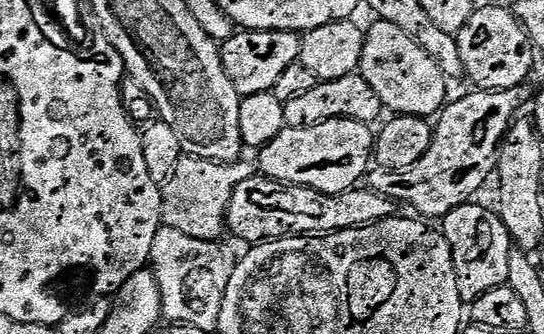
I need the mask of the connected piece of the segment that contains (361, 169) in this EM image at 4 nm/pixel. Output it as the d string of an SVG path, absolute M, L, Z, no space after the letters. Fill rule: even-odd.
M328 120L319 126L306 128L284 128L275 139L260 149L260 175L269 176L284 184L298 184L304 188L314 188L323 194L339 194L362 183L363 177L370 171L371 157L375 152L375 136L370 125L354 120Z

